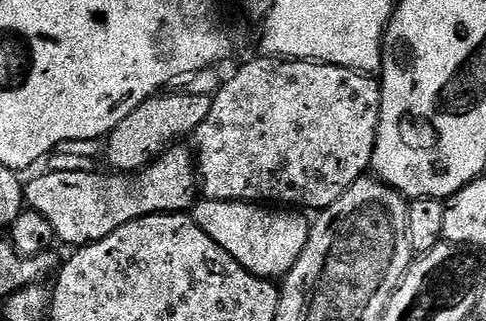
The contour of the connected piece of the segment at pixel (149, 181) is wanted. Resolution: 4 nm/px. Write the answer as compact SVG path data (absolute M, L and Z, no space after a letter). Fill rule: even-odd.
M174 144L169 149L155 159L155 161L149 163L144 170L136 171L132 176L126 176L121 172L110 173L110 178L105 174L92 174L89 170L53 170L50 174L41 174L38 178L33 178L30 182L24 183L25 188L25 205L30 210L39 212L39 216L44 216L51 223L51 228L55 232L57 242L63 244L66 242L69 248L76 248L79 246L90 246L93 242L103 240L107 236L111 236L111 232L115 232L115 228L123 228L123 224L127 224L131 220L139 220L143 216L148 214L156 214L158 212L185 212L190 209L198 201L199 198L199 171L197 169L197 163L195 161L195 154L192 149L189 150L185 147L185 144Z

